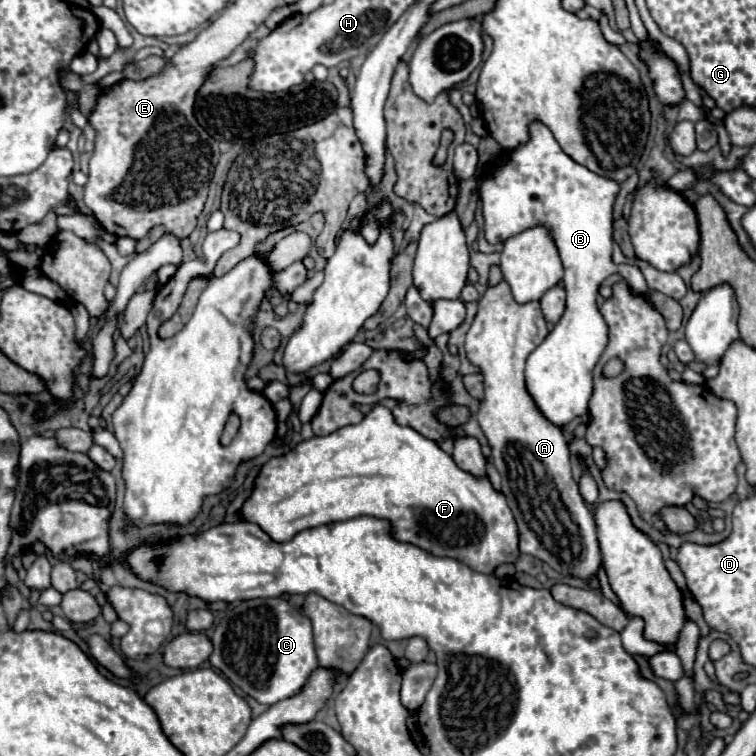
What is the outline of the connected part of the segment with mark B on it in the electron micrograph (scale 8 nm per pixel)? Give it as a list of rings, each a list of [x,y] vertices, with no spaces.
[[[539,121],[529,125],[527,143],[509,151],[507,159],[489,169],[477,187],[483,207],[483,233],[489,243],[491,235],[513,237],[541,225],[551,233],[565,267],[567,309],[525,365],[527,393],[541,415],[555,427],[563,427],[587,413],[587,403],[593,395],[593,367],[607,345],[607,325],[595,299],[601,281],[625,269],[611,261],[611,225],[617,193],[617,181],[575,163]]]

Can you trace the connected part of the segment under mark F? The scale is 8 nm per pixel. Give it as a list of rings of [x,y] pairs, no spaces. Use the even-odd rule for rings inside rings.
[[[375,405],[357,425],[347,425],[331,435],[301,441],[287,455],[267,461],[261,467],[261,475],[255,479],[253,495],[245,501],[241,515],[263,527],[263,531],[279,543],[307,527],[319,527],[323,523],[347,521],[363,515],[389,519],[393,523],[393,535],[399,541],[413,543],[437,557],[455,557],[479,573],[493,573],[503,563],[517,563],[521,555],[517,523],[501,491],[493,489],[487,477],[475,477],[459,469],[451,455],[435,441],[419,435],[411,427],[397,425],[391,411],[383,405]]]

